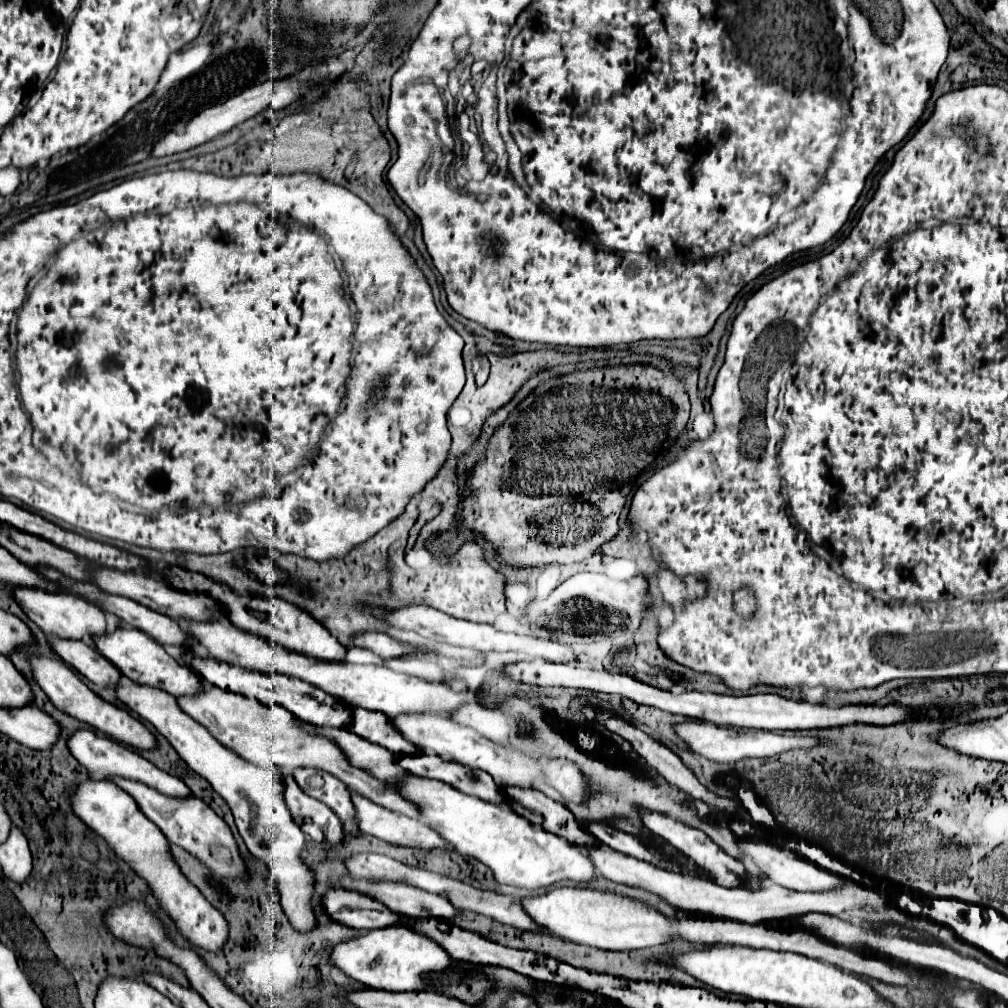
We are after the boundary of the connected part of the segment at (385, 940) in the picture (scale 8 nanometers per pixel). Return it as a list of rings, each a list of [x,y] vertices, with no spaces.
[[[388,926],[384,930],[372,930],[364,936],[338,942],[336,946],[332,946],[330,962],[338,966],[346,976],[362,982],[366,988],[406,992],[430,990],[422,974],[448,968],[452,964],[452,958],[436,942],[424,938],[424,934],[412,934],[412,930],[404,930],[404,926]]]

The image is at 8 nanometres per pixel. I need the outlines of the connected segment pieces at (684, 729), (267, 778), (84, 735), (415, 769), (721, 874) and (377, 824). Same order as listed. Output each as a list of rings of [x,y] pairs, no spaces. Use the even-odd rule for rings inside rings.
[[[684,722],[678,724],[676,734],[688,742],[692,752],[714,760],[714,762],[736,762],[742,758],[766,758],[774,756],[778,752],[786,752],[792,748],[808,748],[818,744],[816,738],[802,738],[802,736],[782,736],[776,732],[764,732],[764,730],[738,730],[730,726],[716,726],[710,722]]]
[[[122,678],[116,686],[114,686],[114,694],[116,698],[128,706],[132,712],[136,712],[140,718],[148,720],[170,744],[172,748],[180,754],[180,758],[196,772],[200,774],[202,778],[206,778],[212,788],[216,792],[220,792],[220,796],[228,802],[228,806],[232,808],[232,814],[234,814],[234,820],[236,820],[236,826],[238,826],[238,832],[240,836],[244,838],[248,850],[252,856],[264,860],[268,864],[268,868],[272,870],[274,878],[278,880],[278,888],[280,888],[280,894],[282,894],[282,908],[284,912],[288,914],[292,926],[296,930],[312,930],[314,924],[316,924],[316,918],[314,918],[314,912],[312,912],[312,886],[314,886],[314,874],[308,870],[308,866],[304,864],[304,858],[302,856],[302,850],[304,850],[304,834],[300,830],[300,826],[292,820],[288,808],[286,808],[286,802],[284,802],[284,784],[282,784],[282,774],[280,770],[276,768],[258,768],[258,766],[252,766],[240,758],[236,758],[236,754],[232,754],[232,750],[224,750],[224,746],[220,746],[220,742],[216,742],[216,738],[212,738],[212,734],[208,734],[208,730],[204,730],[204,726],[200,726],[196,720],[192,720],[184,710],[180,710],[176,698],[172,694],[166,694],[164,690],[160,688],[154,688],[154,686],[146,686],[146,684],[138,684],[138,682],[132,682],[130,678]]]
[[[76,730],[76,732],[72,732],[68,736],[68,750],[84,768],[88,768],[88,772],[94,774],[92,776],[94,780],[104,780],[108,776],[124,776],[124,778],[130,778],[130,780],[144,782],[144,784],[156,788],[162,794],[168,794],[168,796],[176,796],[176,798],[190,796],[188,788],[184,786],[184,782],[180,782],[180,778],[162,772],[160,768],[152,766],[152,762],[148,762],[146,758],[142,758],[134,750],[130,750],[130,748],[122,746],[120,742],[110,740],[106,736],[98,736],[94,730]]]
[[[402,756],[402,768],[414,776],[422,778],[434,778],[440,782],[446,782],[454,786],[456,790],[478,796],[486,802],[502,802],[504,796],[498,788],[498,784],[492,780],[488,772],[472,770],[458,762],[442,760],[440,756]]]
[[[642,808],[640,810],[640,818],[642,818],[642,824],[658,838],[662,838],[664,842],[676,846],[680,852],[688,854],[688,858],[692,858],[698,866],[704,866],[706,870],[712,870],[712,874],[716,874],[716,878],[720,878],[718,884],[726,886],[726,888],[732,888],[732,882],[736,882],[736,878],[740,878],[740,874],[744,874],[744,866],[742,862],[738,862],[736,858],[728,856],[718,844],[714,844],[702,830],[696,830],[680,820],[674,820],[662,812],[654,812],[654,810],[646,810]]]
[[[352,794],[352,804],[356,810],[354,824],[362,834],[370,834],[390,844],[412,846],[412,848],[430,850],[430,848],[446,846],[444,840],[436,832],[432,832],[432,828],[426,826],[422,820],[386,810],[360,794]]]

